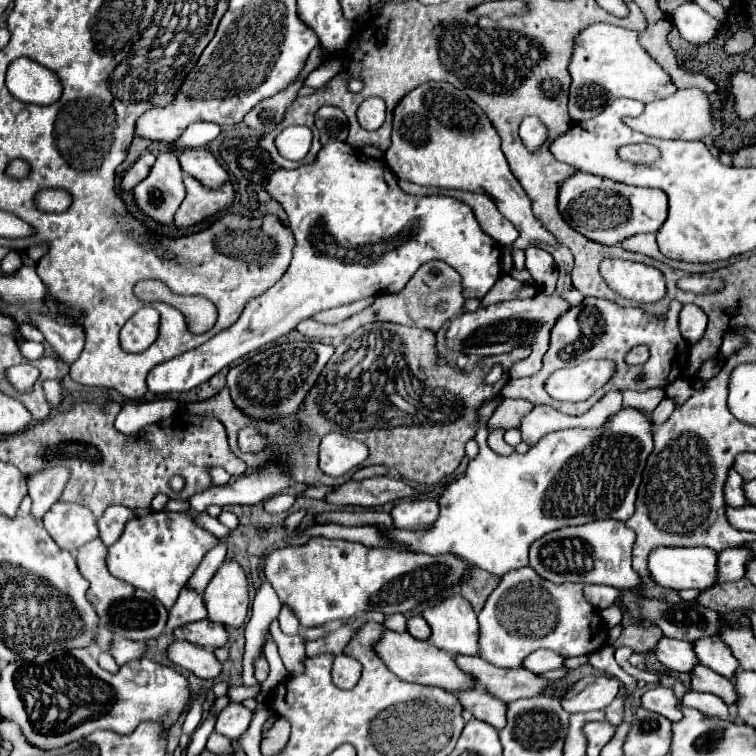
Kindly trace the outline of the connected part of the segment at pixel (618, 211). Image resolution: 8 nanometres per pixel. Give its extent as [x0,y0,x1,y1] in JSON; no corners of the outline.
[559,172,667,246]

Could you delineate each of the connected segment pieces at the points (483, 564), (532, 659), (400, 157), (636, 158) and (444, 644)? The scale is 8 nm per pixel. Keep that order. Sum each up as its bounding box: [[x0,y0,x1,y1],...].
[[373,398,653,576],[523,650,565,674],[385,82,573,276],[617,144,659,162],[423,596,479,656]]

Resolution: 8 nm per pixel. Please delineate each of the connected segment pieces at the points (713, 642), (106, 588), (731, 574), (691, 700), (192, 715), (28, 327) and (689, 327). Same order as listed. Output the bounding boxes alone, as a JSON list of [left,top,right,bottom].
[[693,638,739,680],[77,538,167,640],[719,548,755,582],[681,690,731,718],[183,690,207,734],[19,322,45,342],[679,304,707,344]]

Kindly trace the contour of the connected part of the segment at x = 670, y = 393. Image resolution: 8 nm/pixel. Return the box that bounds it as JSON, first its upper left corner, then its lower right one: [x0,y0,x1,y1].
[665,378,693,406]

